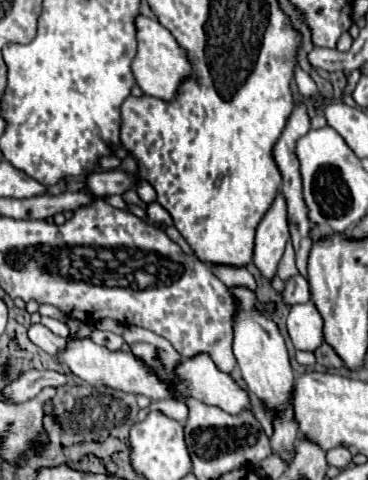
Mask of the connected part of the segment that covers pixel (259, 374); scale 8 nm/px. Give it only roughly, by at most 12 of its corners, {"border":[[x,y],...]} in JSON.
{"border":[[229,288],[233,354],[273,414],[271,448],[289,462],[297,440],[293,370],[277,324],[253,290]]}

